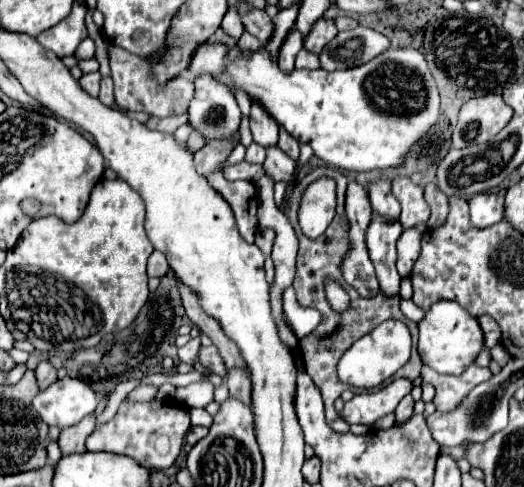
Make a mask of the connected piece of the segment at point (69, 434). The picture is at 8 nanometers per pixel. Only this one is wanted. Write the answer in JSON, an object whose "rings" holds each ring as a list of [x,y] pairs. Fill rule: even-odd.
{"rings":[[[88,415],[86,419],[82,419],[80,423],[68,427],[68,429],[62,429],[60,439],[58,439],[62,455],[84,453],[86,451],[84,443],[92,431],[94,431],[94,415]]]}

